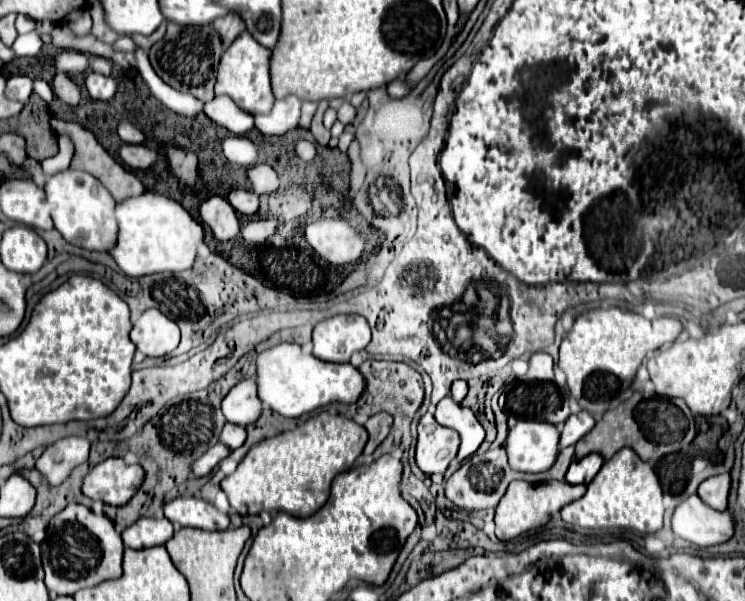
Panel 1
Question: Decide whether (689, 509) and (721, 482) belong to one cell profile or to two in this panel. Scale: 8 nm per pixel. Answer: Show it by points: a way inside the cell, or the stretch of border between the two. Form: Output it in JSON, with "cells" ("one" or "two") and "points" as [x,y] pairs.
{"cells":"two","points":[[696,494],[700,495],[700,498],[703,500],[703,503],[706,503],[709,507],[715,508],[715,511],[723,512],[728,510]]}

